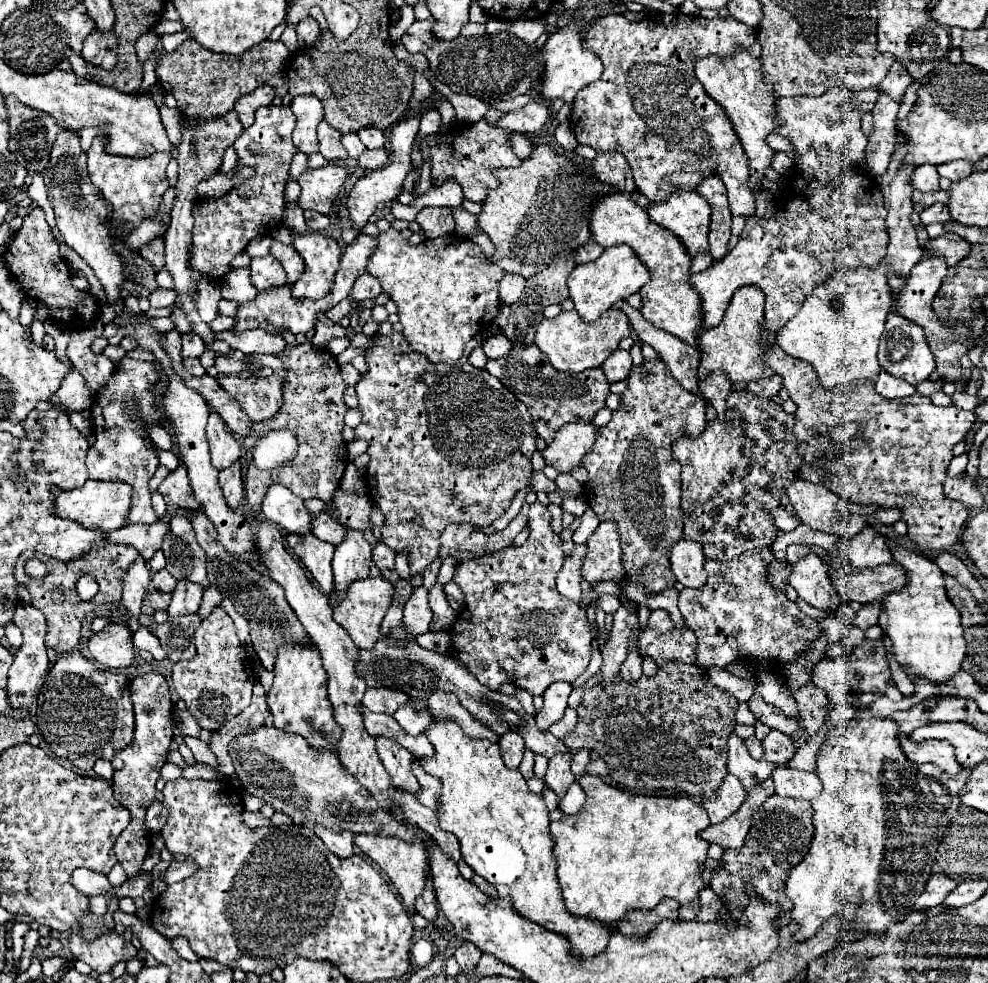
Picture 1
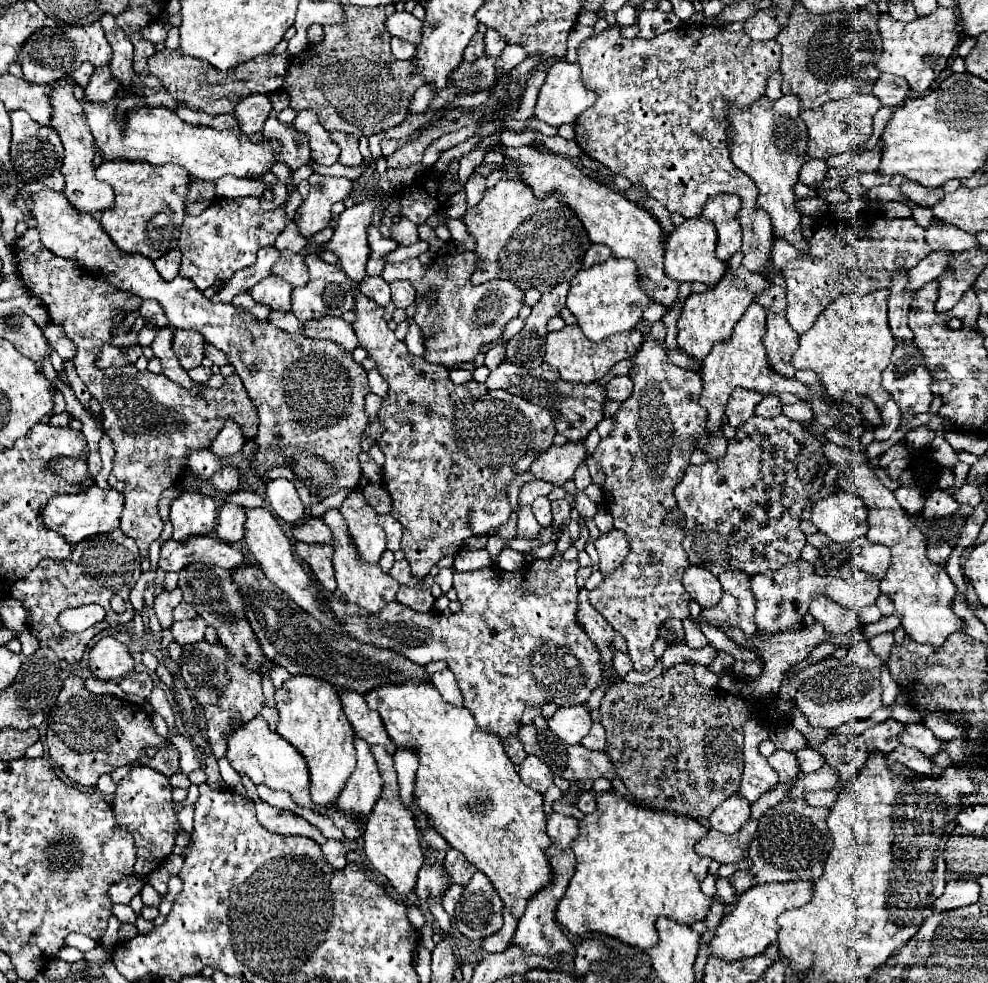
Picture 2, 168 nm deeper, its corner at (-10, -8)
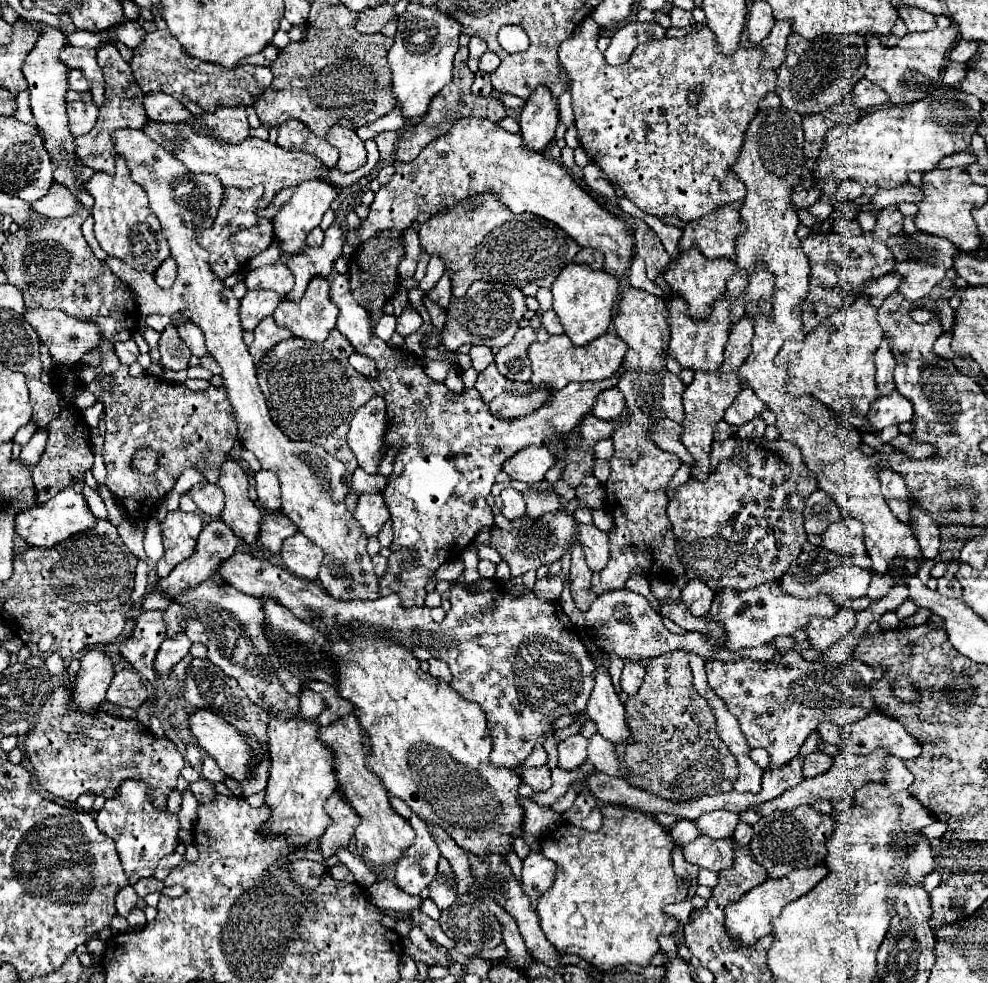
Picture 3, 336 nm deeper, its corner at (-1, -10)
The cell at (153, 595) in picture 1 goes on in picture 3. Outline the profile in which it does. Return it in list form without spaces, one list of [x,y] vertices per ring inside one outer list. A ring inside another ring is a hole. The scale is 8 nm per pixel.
[[[195,619],[185,621],[185,633],[187,633],[187,637],[189,637],[193,643],[205,643],[205,641],[207,641],[205,627],[203,627],[199,621],[195,621]]]

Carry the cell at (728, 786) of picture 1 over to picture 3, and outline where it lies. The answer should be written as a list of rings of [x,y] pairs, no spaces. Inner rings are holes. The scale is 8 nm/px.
[[[711,811],[701,815],[695,825],[697,829],[711,837],[711,839],[725,839],[731,837],[735,831],[735,825],[739,823],[739,815],[733,811]]]

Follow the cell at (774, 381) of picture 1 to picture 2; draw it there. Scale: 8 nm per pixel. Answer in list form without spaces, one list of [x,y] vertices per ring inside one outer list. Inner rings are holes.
[[[766,395],[760,401],[760,405],[756,407],[756,415],[766,417],[766,419],[772,419],[772,417],[776,417],[780,413],[782,413],[782,403],[780,403],[778,395]]]

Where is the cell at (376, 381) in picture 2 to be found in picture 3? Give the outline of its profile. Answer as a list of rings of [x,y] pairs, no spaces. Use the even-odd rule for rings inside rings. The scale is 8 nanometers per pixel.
[[[375,395],[365,405],[361,405],[361,409],[357,409],[347,433],[347,443],[355,453],[359,467],[371,475],[377,473],[377,465],[383,457],[381,451],[385,427],[385,399],[381,395]]]

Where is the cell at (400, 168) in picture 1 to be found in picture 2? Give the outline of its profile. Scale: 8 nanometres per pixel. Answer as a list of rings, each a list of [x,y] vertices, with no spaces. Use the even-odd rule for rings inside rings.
[[[366,199],[350,209],[344,209],[338,217],[332,239],[322,247],[332,251],[340,259],[342,269],[356,283],[362,281],[366,275],[366,259],[370,255],[366,231],[372,223],[372,213],[376,205],[378,203],[374,199]]]

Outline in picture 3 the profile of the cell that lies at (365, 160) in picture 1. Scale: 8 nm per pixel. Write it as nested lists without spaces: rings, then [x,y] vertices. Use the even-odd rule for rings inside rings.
[[[459,47],[457,55],[455,55],[455,69],[453,69],[453,81],[449,85],[445,85],[445,89],[441,89],[441,93],[437,93],[437,97],[433,97],[427,115],[413,127],[401,133],[399,141],[397,141],[397,151],[395,151],[395,161],[401,163],[411,163],[425,145],[429,145],[433,139],[443,137],[451,125],[459,119],[465,117],[477,117],[477,119],[489,119],[493,123],[497,123],[499,119],[505,117],[505,107],[493,99],[493,97],[473,97],[471,95],[471,83],[473,83],[473,71],[467,67],[467,57],[469,57],[469,49],[467,47]]]

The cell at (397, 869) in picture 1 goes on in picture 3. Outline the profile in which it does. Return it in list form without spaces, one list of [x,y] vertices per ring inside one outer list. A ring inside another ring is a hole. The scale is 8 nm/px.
[[[345,717],[345,721],[337,721],[333,725],[321,727],[319,737],[323,743],[333,747],[335,753],[335,773],[339,781],[339,789],[345,789],[345,795],[349,797],[349,803],[361,817],[361,825],[355,831],[357,839],[357,851],[363,861],[371,861],[375,867],[385,867],[385,865],[395,865],[409,845],[415,841],[415,831],[407,825],[403,817],[399,817],[391,805],[389,805],[389,795],[385,793],[385,787],[381,785],[381,779],[371,773],[367,767],[369,759],[369,739],[367,733],[361,729],[361,723],[357,717]]]

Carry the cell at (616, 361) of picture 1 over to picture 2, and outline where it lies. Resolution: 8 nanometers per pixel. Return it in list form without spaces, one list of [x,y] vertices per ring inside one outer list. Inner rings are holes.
[[[628,375],[616,377],[606,385],[606,399],[610,399],[610,401],[622,403],[630,395],[632,395],[632,379]]]

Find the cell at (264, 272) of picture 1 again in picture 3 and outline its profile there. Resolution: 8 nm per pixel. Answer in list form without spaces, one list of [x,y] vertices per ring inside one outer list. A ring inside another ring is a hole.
[[[267,289],[247,291],[245,297],[241,299],[241,307],[239,307],[241,327],[243,329],[255,329],[261,319],[275,313],[279,301],[281,301],[281,295],[267,291]]]

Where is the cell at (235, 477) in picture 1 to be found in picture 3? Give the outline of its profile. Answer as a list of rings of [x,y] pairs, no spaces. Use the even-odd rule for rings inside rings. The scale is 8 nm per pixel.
[[[215,519],[215,521],[207,523],[205,529],[199,535],[199,541],[197,541],[197,547],[195,547],[193,557],[189,557],[189,561],[181,561],[181,565],[177,565],[177,569],[173,569],[173,573],[169,577],[161,579],[159,581],[159,589],[165,591],[169,597],[175,597],[175,595],[183,593],[189,587],[199,585],[201,581],[209,579],[217,571],[217,565],[221,561],[225,561],[225,559],[229,559],[233,555],[233,551],[237,549],[239,543],[241,543],[241,539],[221,519]]]

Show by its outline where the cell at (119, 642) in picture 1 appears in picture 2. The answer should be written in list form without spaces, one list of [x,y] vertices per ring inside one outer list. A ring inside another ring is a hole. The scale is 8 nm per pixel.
[[[102,637],[88,655],[88,667],[98,681],[122,679],[134,669],[134,659],[126,645],[112,637]]]

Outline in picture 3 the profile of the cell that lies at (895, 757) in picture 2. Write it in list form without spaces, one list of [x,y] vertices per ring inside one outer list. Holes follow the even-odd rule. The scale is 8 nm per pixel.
[[[877,749],[877,751],[867,753],[867,755],[851,755],[851,753],[839,755],[829,771],[825,771],[825,773],[813,777],[813,779],[803,779],[801,785],[785,791],[781,797],[777,797],[777,799],[773,799],[773,801],[767,801],[767,803],[757,805],[755,809],[757,809],[761,815],[769,815],[769,813],[775,811],[775,809],[789,811],[789,809],[795,809],[795,807],[799,807],[799,805],[811,805],[811,803],[817,801],[817,799],[827,799],[827,801],[831,801],[831,799],[837,799],[837,797],[853,797],[855,791],[861,789],[863,785],[867,785],[867,783],[879,783],[879,781],[885,777],[885,773],[887,773],[887,769],[885,769],[887,757],[891,757],[891,753],[889,753],[887,749]]]

